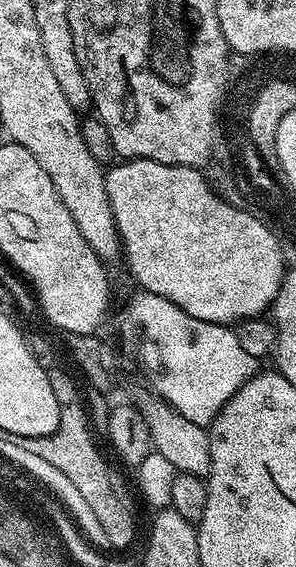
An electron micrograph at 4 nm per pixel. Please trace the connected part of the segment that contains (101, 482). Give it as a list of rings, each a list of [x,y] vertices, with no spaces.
[[[83,395],[76,399],[76,408],[83,408],[80,416],[68,416],[68,400],[63,400],[60,404],[58,430],[49,436],[26,436],[24,441],[32,453],[41,456],[45,462],[50,462],[50,466],[62,470],[66,478],[74,482],[90,510],[94,510],[98,523],[108,528],[108,536],[112,536],[116,544],[123,544],[126,550],[131,549],[132,539],[136,536],[136,520],[132,517],[131,510],[124,505],[123,498],[116,493],[116,484],[108,473],[108,464],[104,461],[99,446],[96,445],[97,437],[90,427],[90,412]]]

